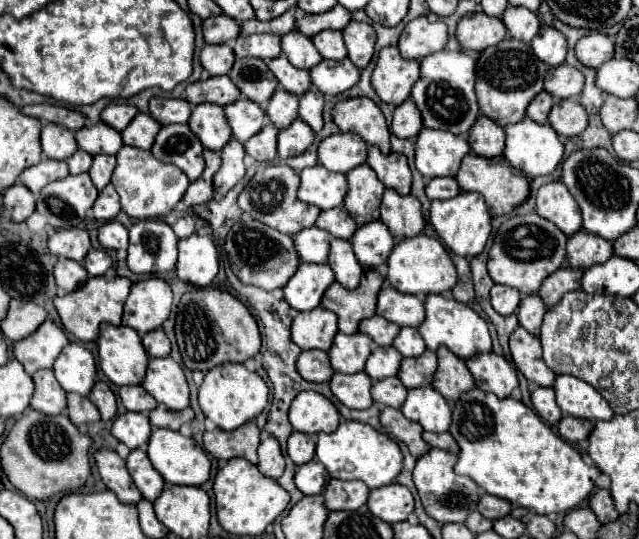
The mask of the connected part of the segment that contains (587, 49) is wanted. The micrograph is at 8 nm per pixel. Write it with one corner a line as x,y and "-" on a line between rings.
590,32
576,44
576,56
584,66
598,68
614,58
614,42
600,32

